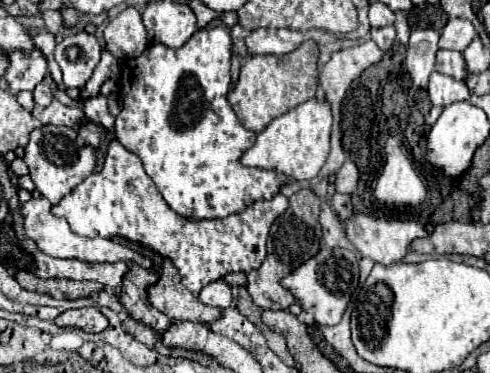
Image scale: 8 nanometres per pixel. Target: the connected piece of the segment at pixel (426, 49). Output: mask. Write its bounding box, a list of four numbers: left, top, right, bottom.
[406,29,438,87]

